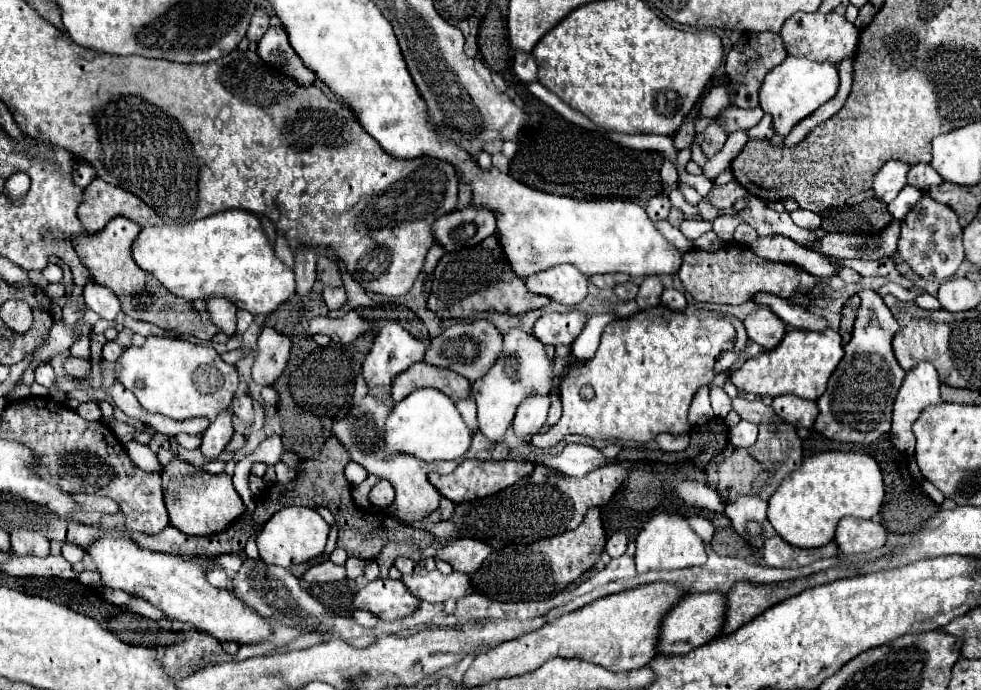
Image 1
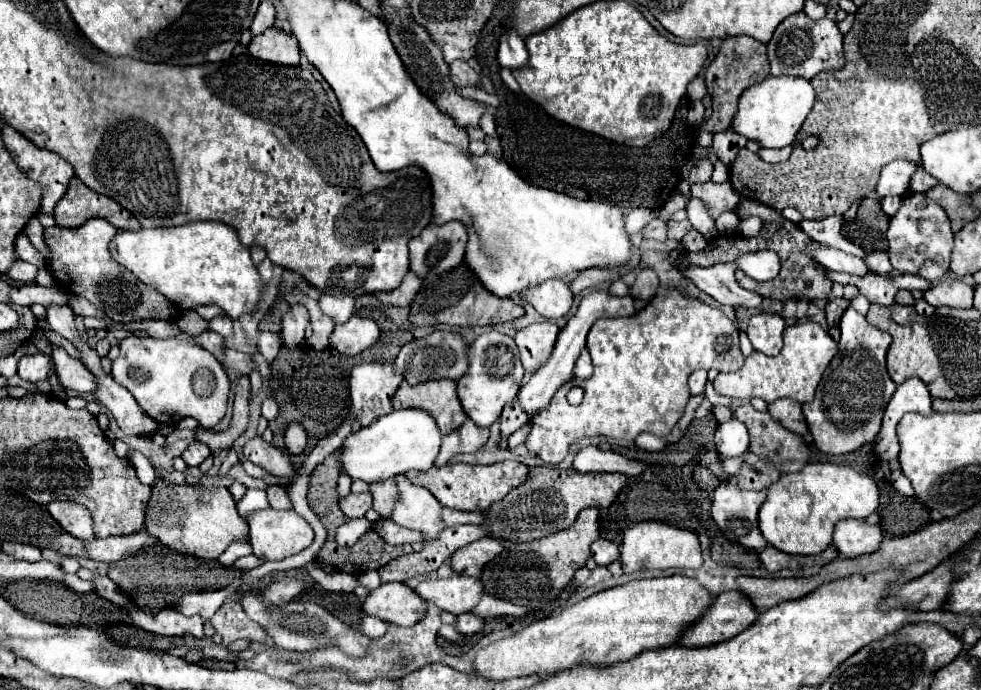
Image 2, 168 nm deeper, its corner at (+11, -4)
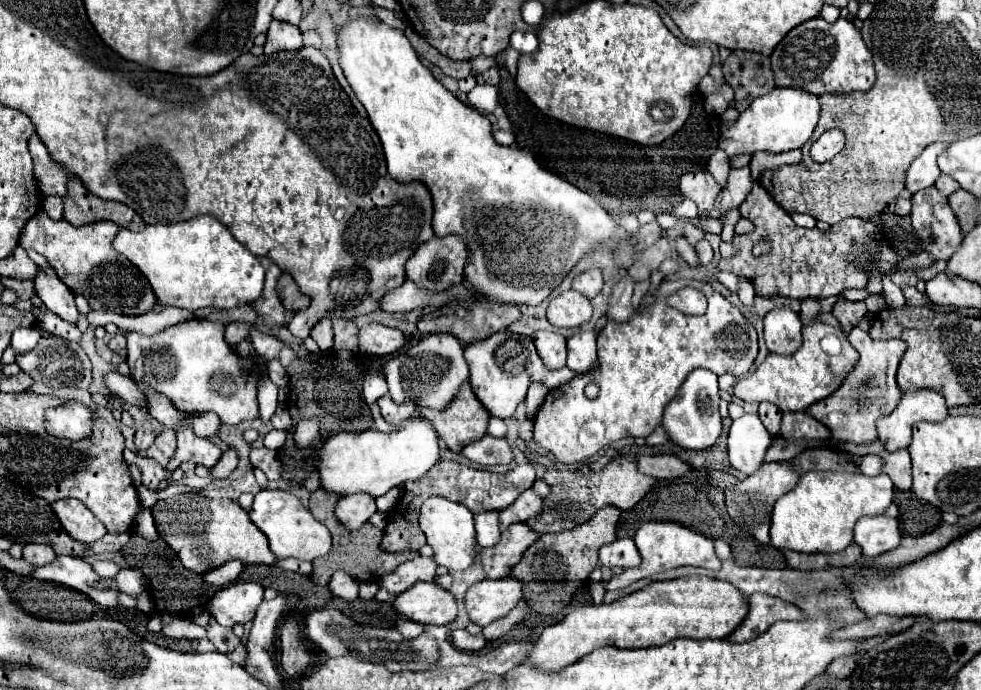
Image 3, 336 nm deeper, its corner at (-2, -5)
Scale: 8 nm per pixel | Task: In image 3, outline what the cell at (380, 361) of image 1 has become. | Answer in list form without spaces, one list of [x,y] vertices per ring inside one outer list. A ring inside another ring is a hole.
[[[390,394],[378,398],[378,406],[380,406],[380,412],[384,416],[386,422],[390,422],[392,426],[396,426],[400,420],[404,418],[410,418],[416,410],[416,404],[414,402],[404,402],[404,404],[396,404]]]

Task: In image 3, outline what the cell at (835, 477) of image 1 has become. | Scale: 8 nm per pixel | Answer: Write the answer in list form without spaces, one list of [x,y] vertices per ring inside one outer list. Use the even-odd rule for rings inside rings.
[[[838,470],[836,472],[808,472],[808,474],[800,476],[798,486],[794,490],[790,490],[788,494],[784,494],[782,498],[776,500],[774,512],[772,512],[772,528],[770,528],[772,542],[770,544],[774,548],[778,548],[778,550],[794,550],[794,552],[808,552],[808,554],[818,554],[818,552],[822,552],[822,554],[834,554],[834,552],[842,552],[852,542],[852,528],[854,528],[856,520],[860,516],[880,516],[880,514],[884,514],[886,508],[893,502],[894,491],[894,484],[892,484],[892,480],[890,480],[888,474],[880,474],[880,476],[870,478],[870,476],[864,476],[864,474],[844,474],[844,472],[838,472]]]

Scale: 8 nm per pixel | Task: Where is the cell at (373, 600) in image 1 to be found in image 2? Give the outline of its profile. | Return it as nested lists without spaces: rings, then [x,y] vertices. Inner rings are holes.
[[[385,583],[367,595],[363,611],[387,623],[411,627],[425,617],[427,601],[405,583]]]

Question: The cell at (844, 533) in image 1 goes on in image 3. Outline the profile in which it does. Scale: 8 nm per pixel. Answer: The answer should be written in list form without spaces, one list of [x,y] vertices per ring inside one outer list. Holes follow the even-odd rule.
[[[864,516],[854,526],[854,542],[862,548],[864,558],[876,558],[898,546],[902,534],[896,518]]]

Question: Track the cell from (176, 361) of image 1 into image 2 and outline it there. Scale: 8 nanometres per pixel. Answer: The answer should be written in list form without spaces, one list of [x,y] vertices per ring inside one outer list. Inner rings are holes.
[[[131,333],[119,341],[119,349],[121,353],[113,361],[113,371],[111,371],[113,379],[121,383],[125,389],[129,389],[135,401],[141,405],[141,409],[161,425],[175,425],[183,417],[195,417],[205,429],[213,429],[225,417],[227,401],[229,401],[229,379],[221,363],[209,351],[193,343],[193,337],[177,335],[167,339],[155,339],[155,337],[141,337]]]

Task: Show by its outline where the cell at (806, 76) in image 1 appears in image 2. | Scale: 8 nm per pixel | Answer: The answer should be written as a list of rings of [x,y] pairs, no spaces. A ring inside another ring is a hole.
[[[767,77],[761,85],[753,85],[753,89],[745,89],[745,93],[741,93],[737,115],[731,121],[731,131],[759,143],[759,147],[787,147],[795,141],[795,135],[809,115],[813,101],[815,91],[811,81],[797,77]]]

